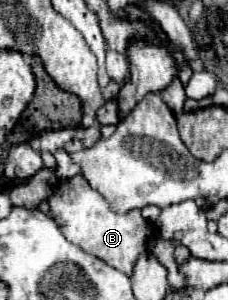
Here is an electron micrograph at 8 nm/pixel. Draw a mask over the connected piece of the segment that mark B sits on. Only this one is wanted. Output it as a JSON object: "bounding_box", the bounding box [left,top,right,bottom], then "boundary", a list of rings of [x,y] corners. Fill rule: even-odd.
{"bounding_box":[47,174,155,276],"boundary":[[[81,174],[63,180],[47,202],[51,206],[51,218],[71,244],[77,244],[87,254],[105,260],[109,266],[125,272],[127,276],[131,276],[137,258],[147,252],[147,240],[155,234],[153,224],[141,216],[141,210],[115,214],[107,200],[93,190]]]}

